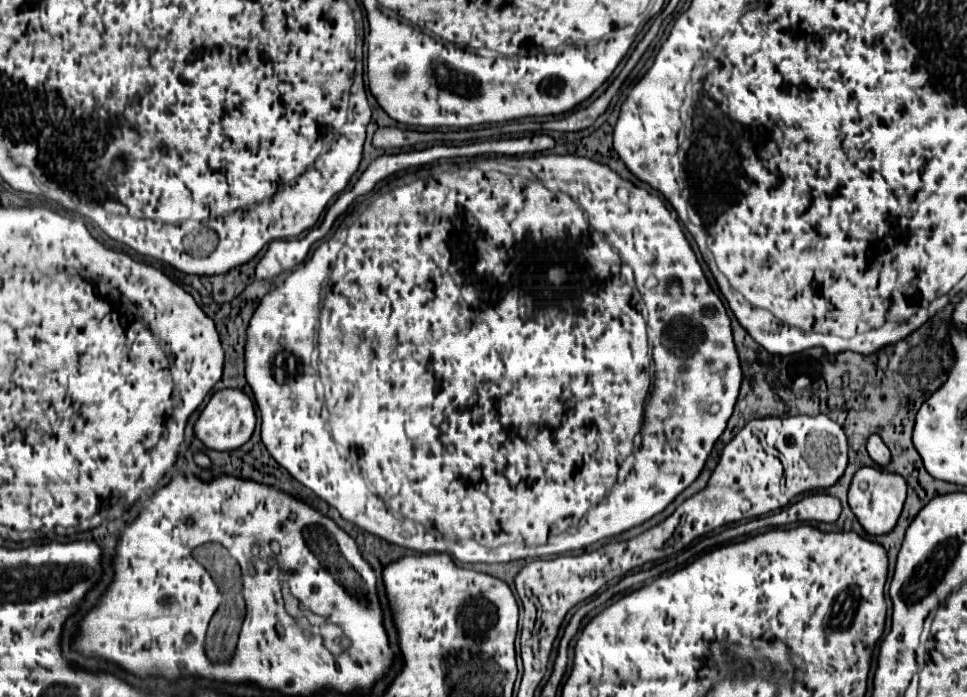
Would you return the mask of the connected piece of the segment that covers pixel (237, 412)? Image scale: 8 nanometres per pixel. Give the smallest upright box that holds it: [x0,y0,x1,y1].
[194,388,256,450]

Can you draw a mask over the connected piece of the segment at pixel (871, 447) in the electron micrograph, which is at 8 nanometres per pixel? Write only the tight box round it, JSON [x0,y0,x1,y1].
[866,436,890,468]

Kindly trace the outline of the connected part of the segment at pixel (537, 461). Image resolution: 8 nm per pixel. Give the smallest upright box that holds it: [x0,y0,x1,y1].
[246,154,742,564]

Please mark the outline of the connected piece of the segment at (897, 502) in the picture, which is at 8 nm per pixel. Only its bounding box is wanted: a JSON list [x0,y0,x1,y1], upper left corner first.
[848,468,906,536]

